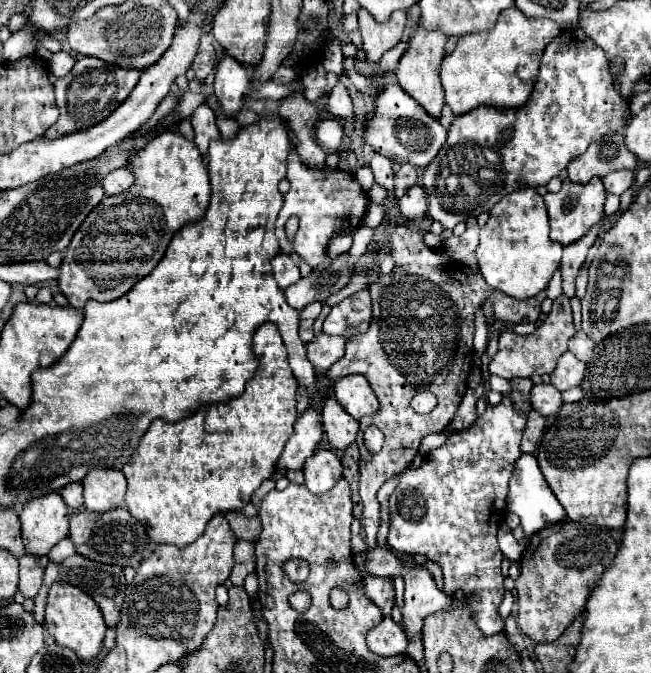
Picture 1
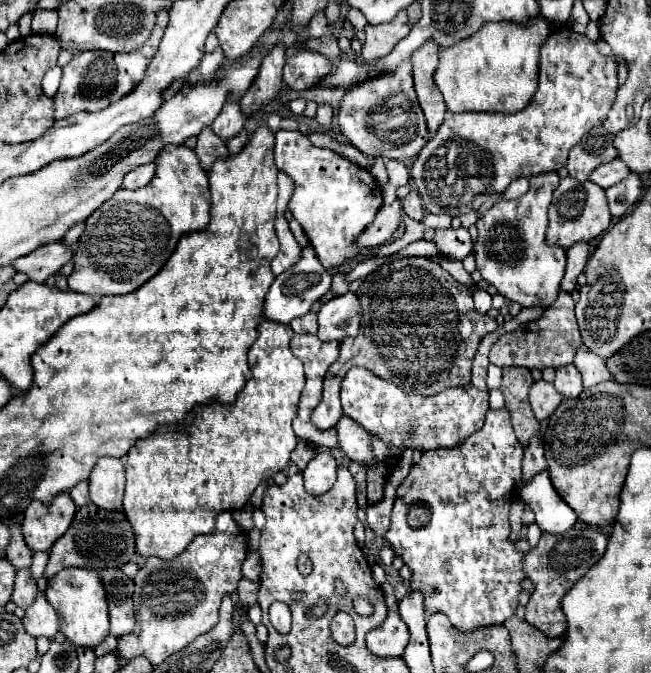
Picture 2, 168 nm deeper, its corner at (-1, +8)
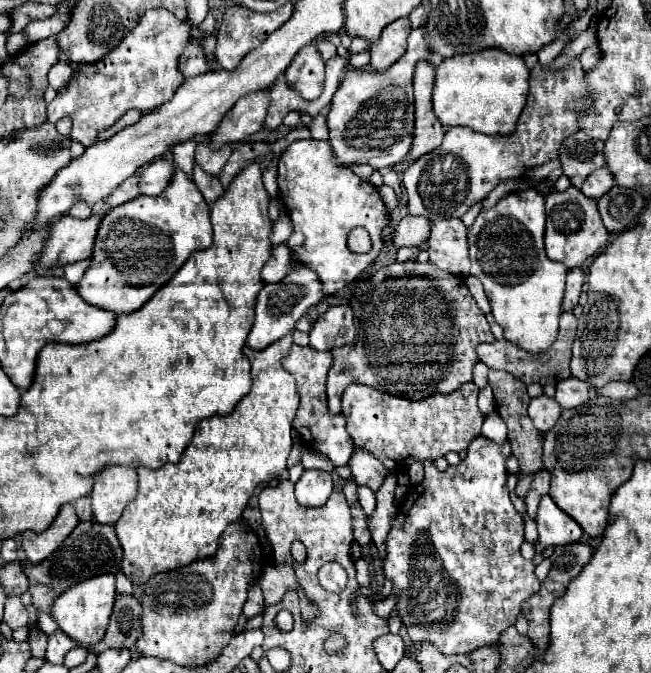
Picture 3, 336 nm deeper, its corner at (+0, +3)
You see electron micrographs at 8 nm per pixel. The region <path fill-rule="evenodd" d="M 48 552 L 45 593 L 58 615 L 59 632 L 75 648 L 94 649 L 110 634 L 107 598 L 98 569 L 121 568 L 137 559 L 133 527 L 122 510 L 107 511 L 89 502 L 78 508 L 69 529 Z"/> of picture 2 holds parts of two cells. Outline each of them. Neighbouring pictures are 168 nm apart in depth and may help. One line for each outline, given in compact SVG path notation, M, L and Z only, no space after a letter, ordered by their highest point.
M93 502L78 508L73 522L61 538L51 547L50 559L43 573L51 578L62 569L78 567L84 569L121 568L129 561L137 559L135 534L129 519L122 510L107 511Z
M70 567L48 578L46 599L58 615L59 632L75 648L97 647L110 634L110 618L103 583L98 570Z

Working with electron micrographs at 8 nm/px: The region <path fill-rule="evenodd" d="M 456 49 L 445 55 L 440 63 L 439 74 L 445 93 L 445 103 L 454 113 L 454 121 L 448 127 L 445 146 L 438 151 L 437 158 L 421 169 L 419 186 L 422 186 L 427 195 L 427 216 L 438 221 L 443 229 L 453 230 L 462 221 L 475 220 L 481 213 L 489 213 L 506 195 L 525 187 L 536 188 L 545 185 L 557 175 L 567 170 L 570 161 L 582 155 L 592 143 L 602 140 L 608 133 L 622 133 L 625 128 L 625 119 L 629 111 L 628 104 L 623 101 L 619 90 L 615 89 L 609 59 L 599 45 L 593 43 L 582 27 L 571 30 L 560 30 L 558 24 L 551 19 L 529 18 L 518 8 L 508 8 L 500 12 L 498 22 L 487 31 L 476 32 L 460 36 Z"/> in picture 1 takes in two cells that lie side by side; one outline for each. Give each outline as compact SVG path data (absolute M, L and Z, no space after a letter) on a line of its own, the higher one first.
M518 8L500 12L498 22L487 31L460 36L456 49L445 55L439 74L445 103L455 116L477 107L518 109L527 103L537 83L546 46L561 32L551 19L529 18Z
M582 27L561 30L559 35L546 46L546 50L543 52L537 75L537 83L535 83L535 87L527 103L518 109L500 109L499 107L482 106L469 111L469 113L454 117L454 121L452 121L452 124L447 129L448 134L445 146L441 147L441 150L438 151L437 158L433 162L420 171L419 186L423 187L427 195L427 216L431 217L434 221L438 221L443 229L453 230L462 221L472 221L481 213L489 213L490 209L493 209L496 203L500 202L502 198L506 198L506 195L513 191L525 187L536 188L540 187L540 185L546 186L546 183L552 177L565 172L570 161L582 155L592 143L602 140L602 137L608 133L622 133L622 130L625 128L625 119L628 112L630 112L628 104L623 101L619 90L615 89L610 72L609 59L607 59L603 49L596 43L593 43L593 39L590 39L583 32Z

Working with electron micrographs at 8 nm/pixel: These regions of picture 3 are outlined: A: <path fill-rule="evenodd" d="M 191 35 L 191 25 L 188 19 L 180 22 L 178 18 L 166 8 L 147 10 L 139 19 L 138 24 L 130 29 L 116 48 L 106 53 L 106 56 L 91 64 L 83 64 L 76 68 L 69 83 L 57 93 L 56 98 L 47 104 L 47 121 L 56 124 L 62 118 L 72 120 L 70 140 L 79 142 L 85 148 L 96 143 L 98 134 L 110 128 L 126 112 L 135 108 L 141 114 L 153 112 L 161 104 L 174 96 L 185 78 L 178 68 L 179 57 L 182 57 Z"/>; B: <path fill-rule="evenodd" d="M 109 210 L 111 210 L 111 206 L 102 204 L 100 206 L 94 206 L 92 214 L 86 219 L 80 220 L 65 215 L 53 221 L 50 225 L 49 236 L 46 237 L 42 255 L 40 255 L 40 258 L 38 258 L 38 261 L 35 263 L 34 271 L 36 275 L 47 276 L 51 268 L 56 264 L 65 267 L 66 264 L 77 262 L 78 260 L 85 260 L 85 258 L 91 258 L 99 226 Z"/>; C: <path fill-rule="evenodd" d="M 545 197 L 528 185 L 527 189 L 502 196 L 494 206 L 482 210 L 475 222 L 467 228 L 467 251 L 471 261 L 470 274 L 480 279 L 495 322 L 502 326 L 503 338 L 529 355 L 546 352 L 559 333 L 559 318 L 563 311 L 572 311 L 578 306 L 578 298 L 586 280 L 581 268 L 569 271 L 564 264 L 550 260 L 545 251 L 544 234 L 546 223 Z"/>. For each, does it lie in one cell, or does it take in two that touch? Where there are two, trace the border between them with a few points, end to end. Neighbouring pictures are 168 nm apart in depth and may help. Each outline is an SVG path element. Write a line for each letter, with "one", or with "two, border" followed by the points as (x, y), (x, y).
A: one
B: one
C: two, border (569, 271), (564, 282), (561, 304), (563, 310)

